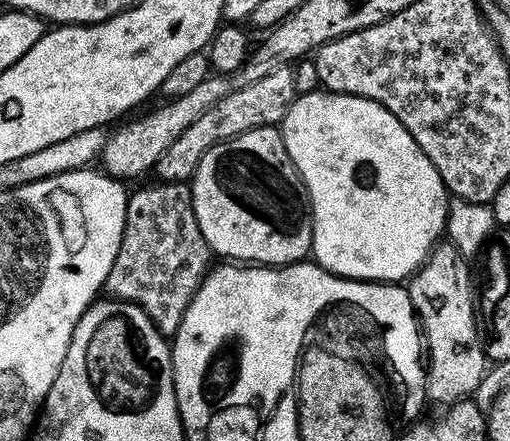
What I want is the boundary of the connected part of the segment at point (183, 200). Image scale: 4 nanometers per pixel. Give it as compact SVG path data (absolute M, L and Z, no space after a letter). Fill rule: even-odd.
M162 181L156 184L148 191L130 192L121 249L117 249L113 269L109 269L105 291L108 296L136 303L145 309L161 334L174 337L189 301L193 301L195 288L212 266L213 252L201 237L190 186Z

